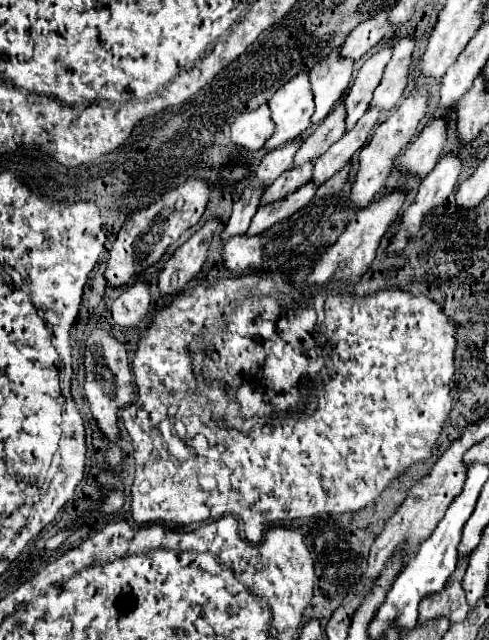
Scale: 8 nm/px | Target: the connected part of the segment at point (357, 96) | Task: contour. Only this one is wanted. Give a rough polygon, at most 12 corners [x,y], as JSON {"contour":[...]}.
{"contour":[[392,47],[364,61],[346,107],[346,131],[366,113]]}

